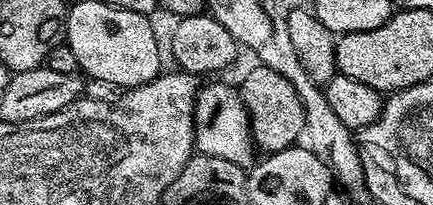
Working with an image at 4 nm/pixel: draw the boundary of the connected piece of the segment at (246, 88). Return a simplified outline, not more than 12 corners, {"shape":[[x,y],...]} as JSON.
{"shape":[[276,70],[240,83],[250,134],[263,153],[305,133],[300,94]]}

